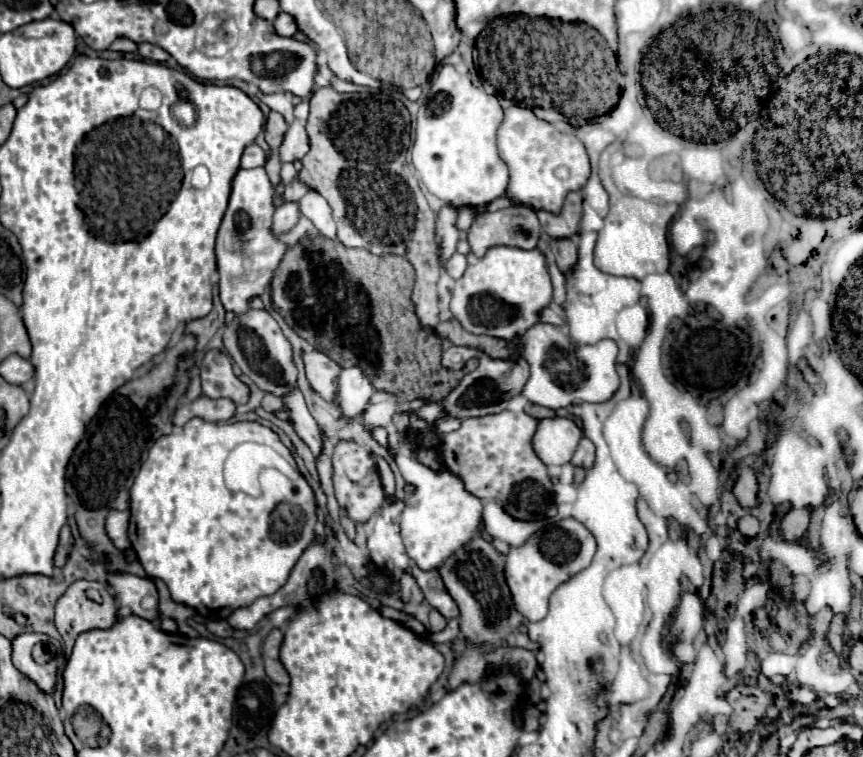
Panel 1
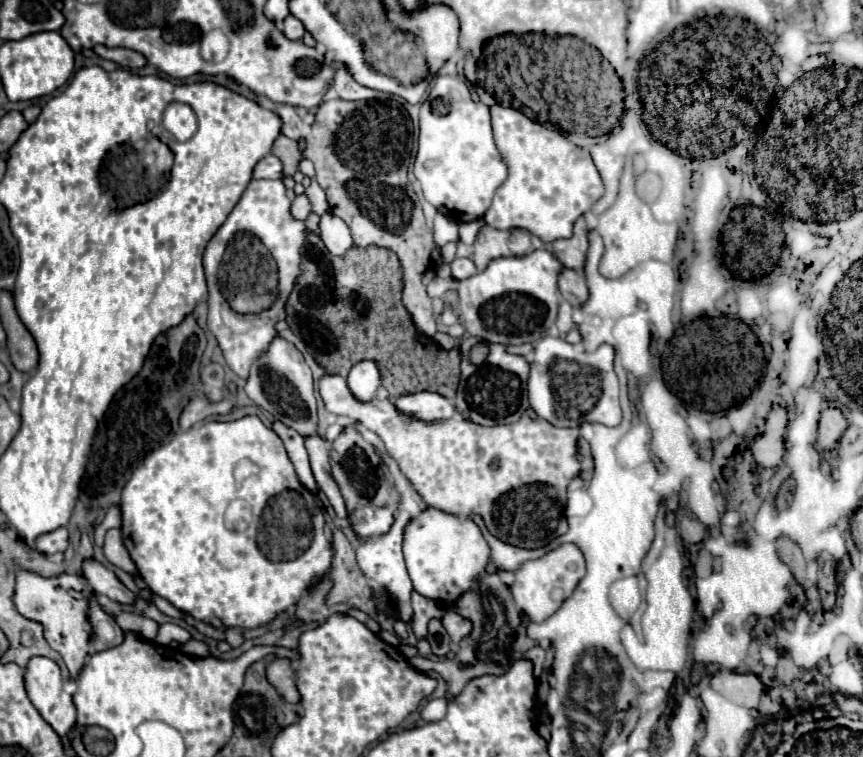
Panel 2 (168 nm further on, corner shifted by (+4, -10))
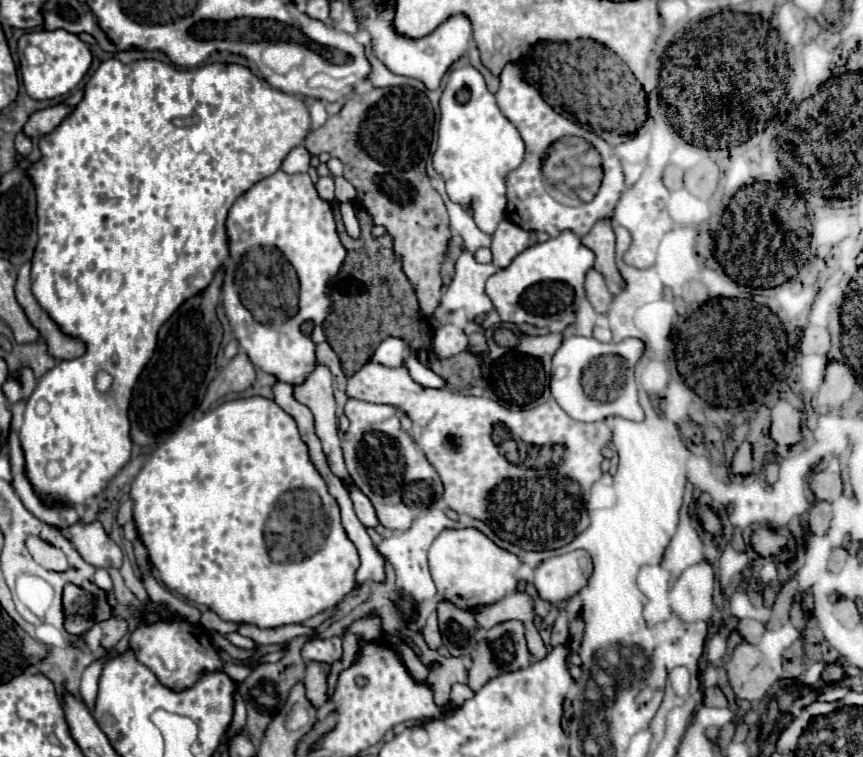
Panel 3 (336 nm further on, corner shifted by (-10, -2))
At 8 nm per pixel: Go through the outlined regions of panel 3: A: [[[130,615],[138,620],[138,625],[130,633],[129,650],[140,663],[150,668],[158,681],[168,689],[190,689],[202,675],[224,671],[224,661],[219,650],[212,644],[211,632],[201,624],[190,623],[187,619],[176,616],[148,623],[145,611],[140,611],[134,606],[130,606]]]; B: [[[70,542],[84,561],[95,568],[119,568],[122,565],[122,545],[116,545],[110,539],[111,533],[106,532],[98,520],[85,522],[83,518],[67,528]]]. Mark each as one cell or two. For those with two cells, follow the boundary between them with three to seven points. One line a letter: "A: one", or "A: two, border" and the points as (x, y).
A: one
B: one

